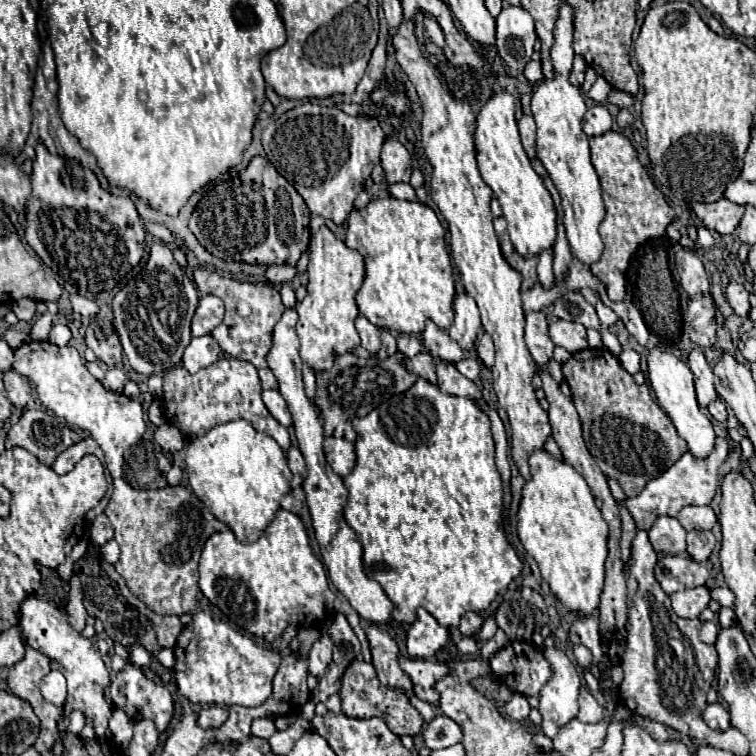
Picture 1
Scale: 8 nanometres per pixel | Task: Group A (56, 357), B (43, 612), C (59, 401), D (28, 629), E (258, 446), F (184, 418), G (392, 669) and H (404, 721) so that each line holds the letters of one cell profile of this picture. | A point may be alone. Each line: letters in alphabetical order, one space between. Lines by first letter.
A C
B D
E
F
G
H

